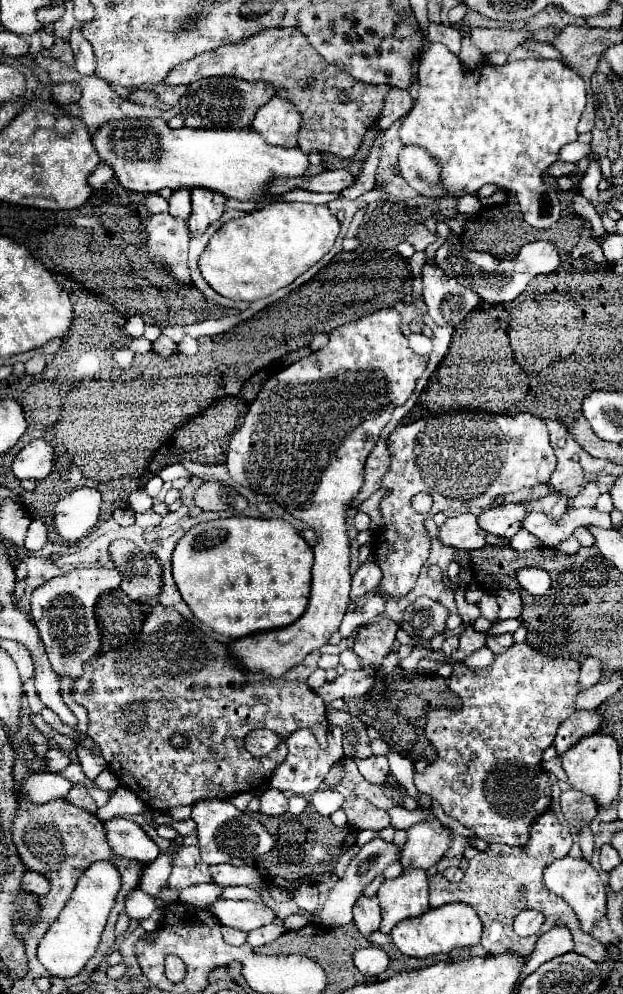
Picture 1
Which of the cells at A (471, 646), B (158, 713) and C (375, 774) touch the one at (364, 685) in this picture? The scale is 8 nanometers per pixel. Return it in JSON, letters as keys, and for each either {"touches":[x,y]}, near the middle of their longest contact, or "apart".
{"A":"apart","B":{"touches":[320,697]},"C":"apart"}

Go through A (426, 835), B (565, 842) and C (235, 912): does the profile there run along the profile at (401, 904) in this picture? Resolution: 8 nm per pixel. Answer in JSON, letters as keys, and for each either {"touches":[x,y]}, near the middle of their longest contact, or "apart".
{"A":{"touches":[415,868]},"B":{"touches":[427,893]},"C":"apart"}

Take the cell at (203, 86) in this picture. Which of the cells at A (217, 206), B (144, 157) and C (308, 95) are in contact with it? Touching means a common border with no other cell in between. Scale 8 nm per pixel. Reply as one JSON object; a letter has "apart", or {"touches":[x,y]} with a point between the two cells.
{"A":"apart","B":{"touches":[216,128]},"C":{"touches":[239,78]}}

